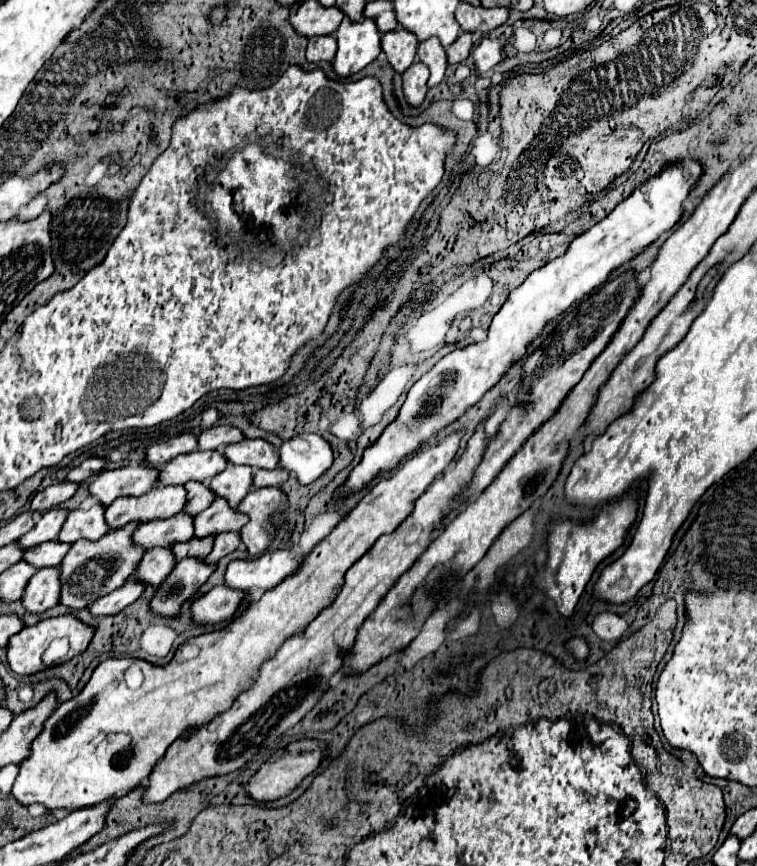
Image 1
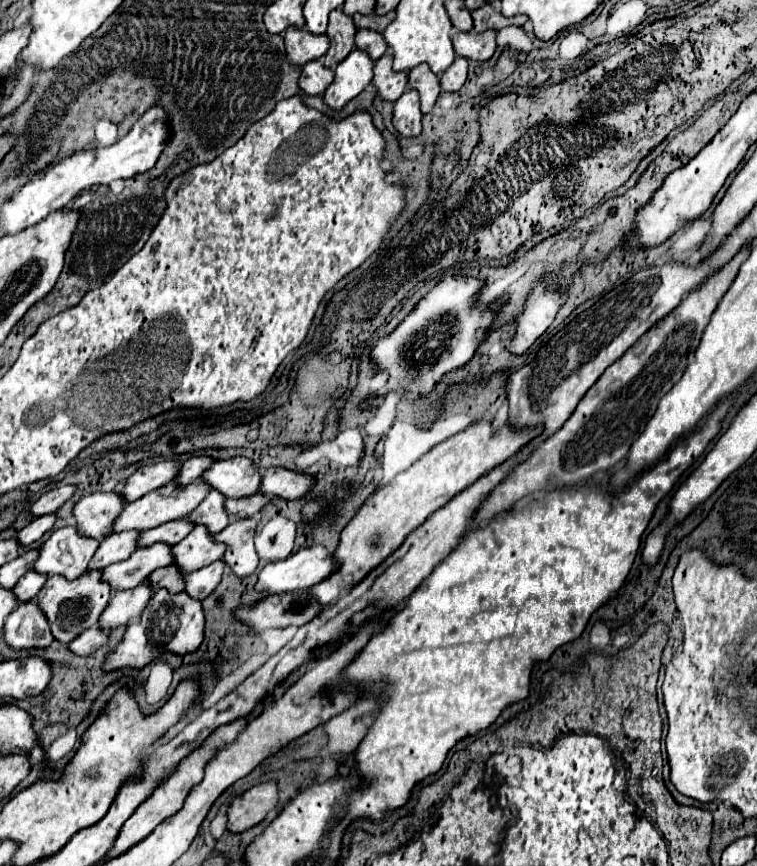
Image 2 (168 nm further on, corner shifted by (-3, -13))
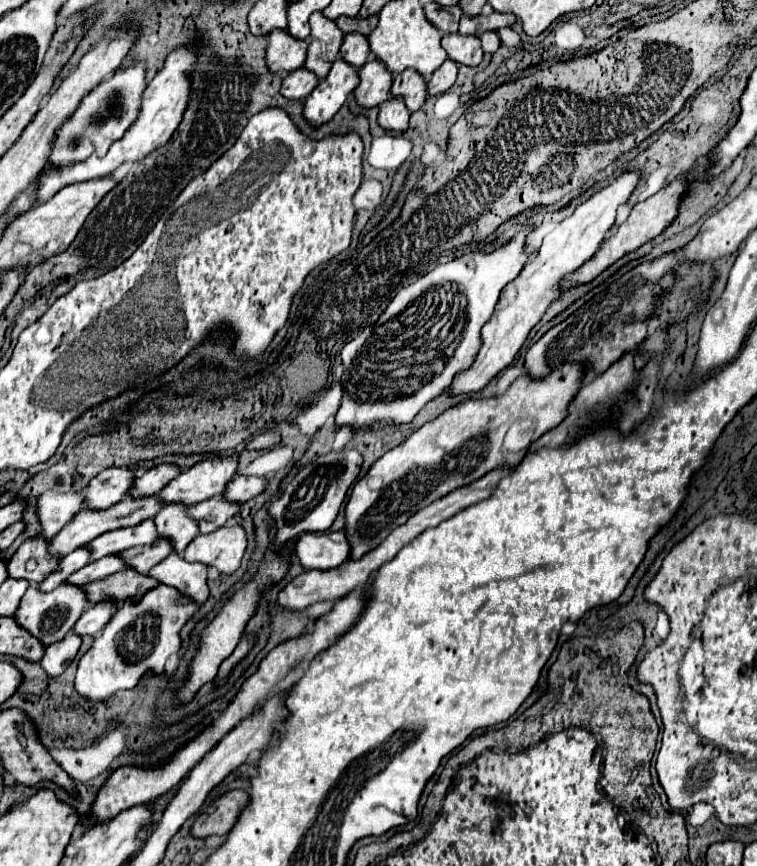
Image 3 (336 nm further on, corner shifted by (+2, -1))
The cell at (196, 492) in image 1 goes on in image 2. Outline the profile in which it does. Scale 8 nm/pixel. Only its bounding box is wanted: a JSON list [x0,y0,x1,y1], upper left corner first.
[137,519,193,547]

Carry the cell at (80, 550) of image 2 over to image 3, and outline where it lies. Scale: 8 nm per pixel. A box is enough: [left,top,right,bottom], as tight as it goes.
[8,535,60,583]

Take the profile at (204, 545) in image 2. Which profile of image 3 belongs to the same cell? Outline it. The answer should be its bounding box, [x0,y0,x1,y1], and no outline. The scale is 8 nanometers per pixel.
[122,539,174,573]

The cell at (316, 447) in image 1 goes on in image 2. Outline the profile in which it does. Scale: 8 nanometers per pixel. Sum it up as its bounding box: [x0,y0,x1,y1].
[259,467,315,499]

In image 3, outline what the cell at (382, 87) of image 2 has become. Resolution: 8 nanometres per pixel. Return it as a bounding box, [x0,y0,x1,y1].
[356,59,392,107]

